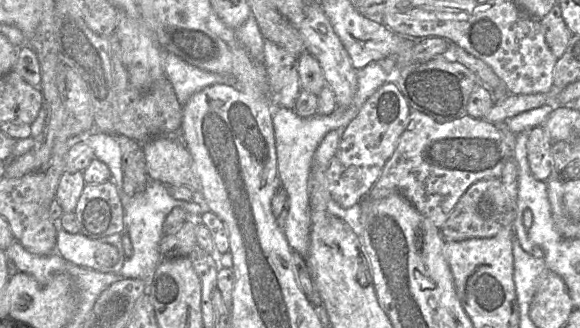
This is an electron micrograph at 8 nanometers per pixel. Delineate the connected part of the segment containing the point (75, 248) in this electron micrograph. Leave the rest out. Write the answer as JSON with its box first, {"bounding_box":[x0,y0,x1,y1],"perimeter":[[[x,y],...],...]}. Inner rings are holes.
{"bounding_box":[53,220,125,274],"perimeter":[[[61,220],[53,221],[57,231],[56,252],[66,260],[102,273],[118,274],[124,264],[125,255],[122,247],[122,234],[113,234],[99,239],[91,239],[82,233],[70,234],[61,225]],[[101,244],[111,244],[118,251],[118,262],[112,266],[101,265],[95,257]]]}

